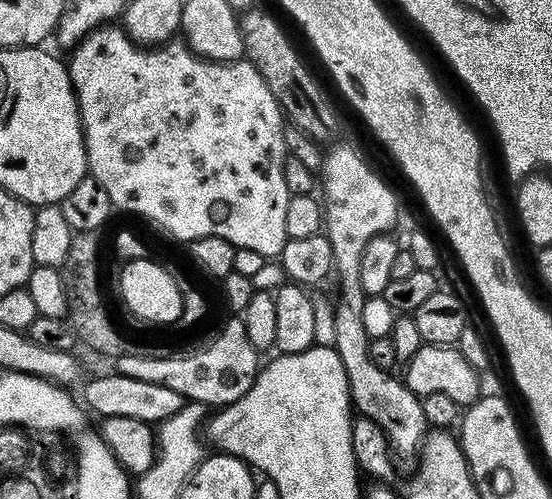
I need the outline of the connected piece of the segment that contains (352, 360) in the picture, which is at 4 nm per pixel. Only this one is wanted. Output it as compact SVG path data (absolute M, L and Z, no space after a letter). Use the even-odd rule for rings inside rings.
M333 313L333 348L342 358L343 368L346 370L349 399L353 407L361 416L370 418L383 429L388 440L391 453L399 460L415 457L417 450L423 443L428 432L425 414L422 413L421 399L416 396L408 386L399 378L394 378L387 369L382 369L369 355L369 337L362 324L360 314ZM340 330L355 330L358 336L352 334L343 336Z

